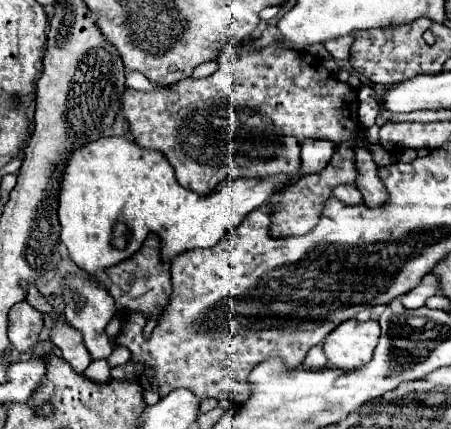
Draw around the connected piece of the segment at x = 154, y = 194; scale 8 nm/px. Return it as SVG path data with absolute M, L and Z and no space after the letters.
M124 136L102 138L72 154L72 162L68 162L68 170L64 172L58 206L62 242L70 252L70 260L88 274L128 260L150 232L158 234L162 240L160 258L172 262L182 252L208 248L220 242L220 238L236 228L246 214L292 180L296 178L236 178L200 196L178 184L174 168L160 152L140 148Z

